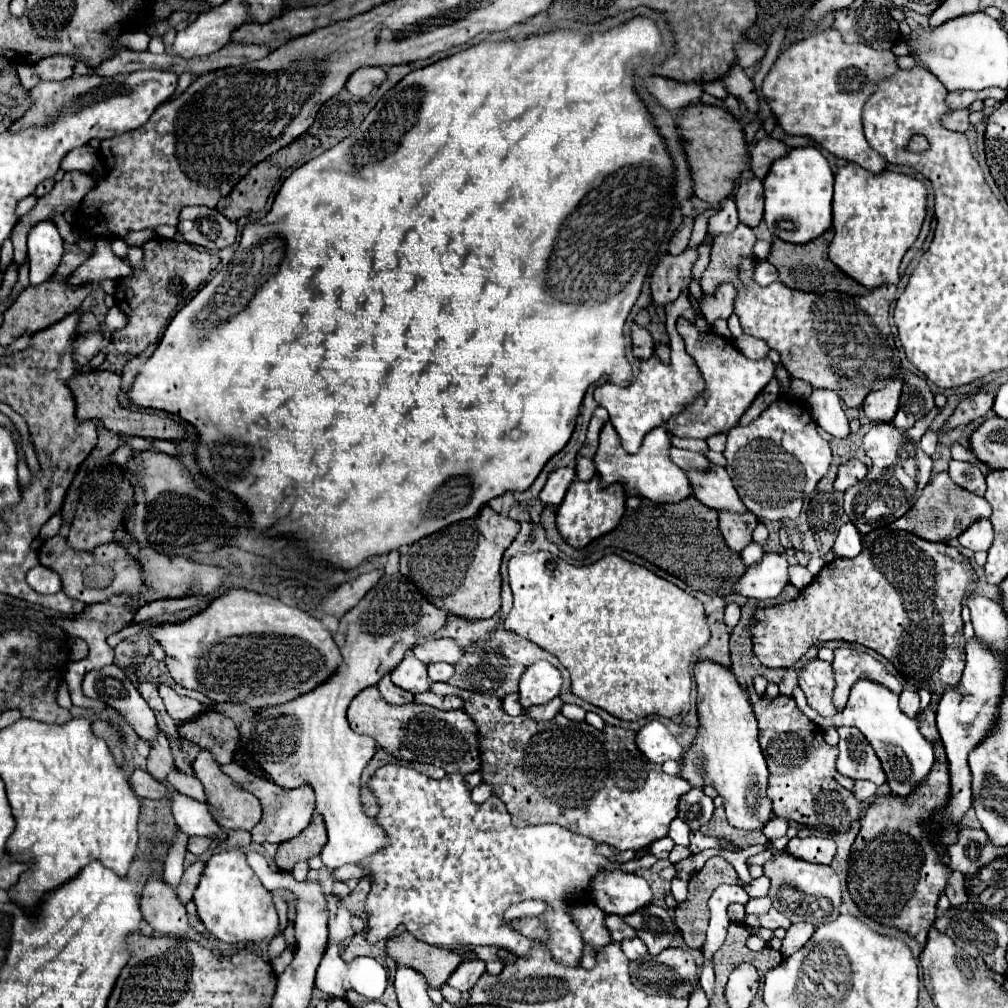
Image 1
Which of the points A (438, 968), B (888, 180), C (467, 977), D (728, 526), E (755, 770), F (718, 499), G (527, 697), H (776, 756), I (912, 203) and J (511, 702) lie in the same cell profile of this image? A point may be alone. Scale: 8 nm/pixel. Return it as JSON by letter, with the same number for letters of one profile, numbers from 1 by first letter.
{"A":1,"B":2,"C":3,"D":4,"E":5,"F":6,"G":7,"H":8,"I":2,"J":9}

